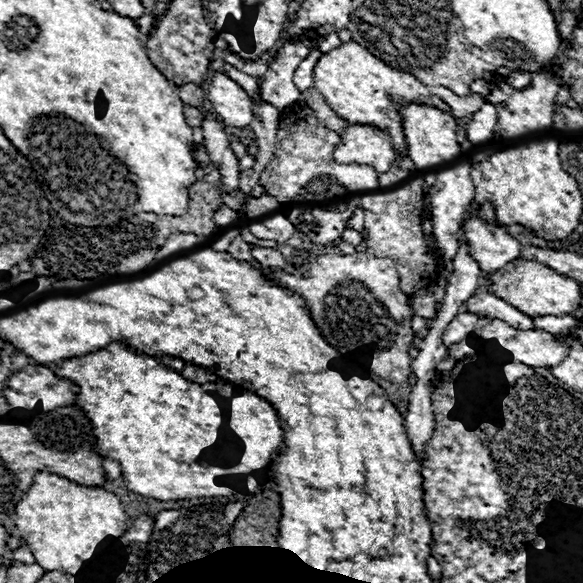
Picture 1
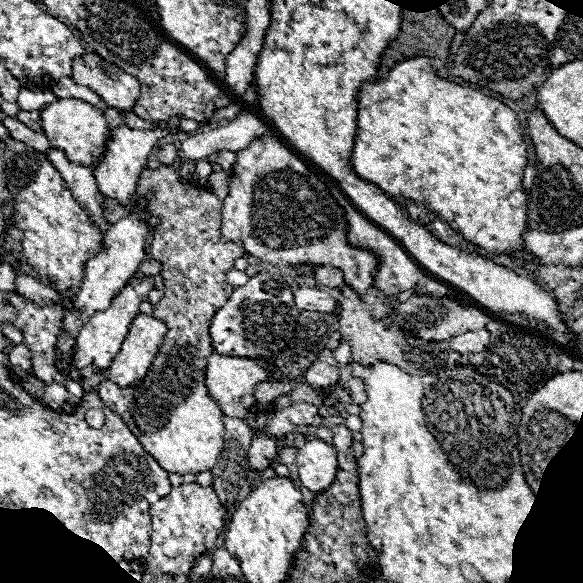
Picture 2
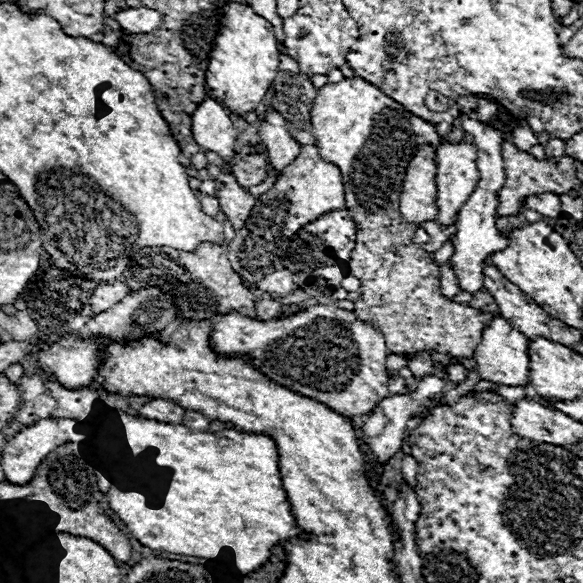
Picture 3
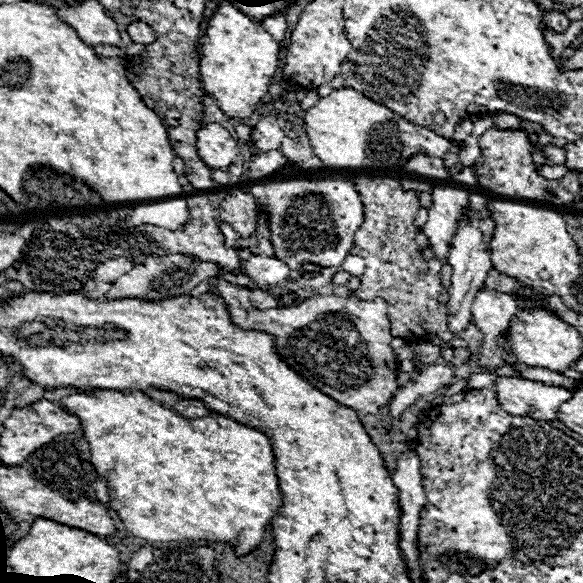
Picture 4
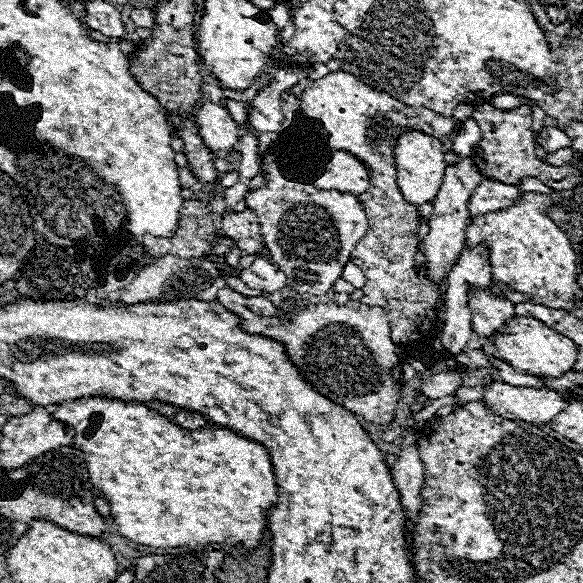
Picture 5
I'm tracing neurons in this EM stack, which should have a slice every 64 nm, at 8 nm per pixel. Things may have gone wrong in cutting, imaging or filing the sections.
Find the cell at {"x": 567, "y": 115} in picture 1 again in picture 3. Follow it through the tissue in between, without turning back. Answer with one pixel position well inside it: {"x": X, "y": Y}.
{"x": 555, "y": 148}

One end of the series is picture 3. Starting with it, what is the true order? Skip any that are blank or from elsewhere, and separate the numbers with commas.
3, 2, 4, 5, 1

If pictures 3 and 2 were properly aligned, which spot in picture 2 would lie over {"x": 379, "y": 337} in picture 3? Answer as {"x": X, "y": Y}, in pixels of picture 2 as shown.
{"x": 229, "y": 212}

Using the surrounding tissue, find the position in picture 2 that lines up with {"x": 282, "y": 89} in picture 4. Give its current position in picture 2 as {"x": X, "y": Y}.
{"x": 233, "y": 498}

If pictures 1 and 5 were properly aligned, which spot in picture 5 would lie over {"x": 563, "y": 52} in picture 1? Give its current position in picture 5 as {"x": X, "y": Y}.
{"x": 546, "y": 69}

